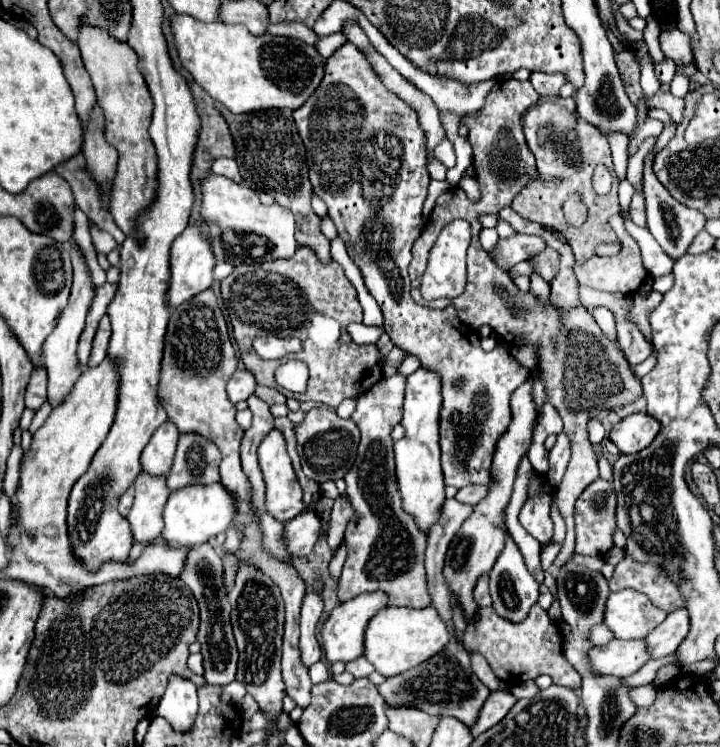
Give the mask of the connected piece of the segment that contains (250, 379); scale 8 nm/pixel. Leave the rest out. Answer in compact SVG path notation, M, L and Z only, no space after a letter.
M240 367L226 385L226 391L228 391L228 397L232 403L246 401L250 395L254 395L254 389L256 389L254 375L244 367Z

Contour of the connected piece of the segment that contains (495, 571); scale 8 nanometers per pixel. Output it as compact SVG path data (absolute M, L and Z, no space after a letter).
M512 537L506 539L506 547L502 551L502 555L498 557L496 565L490 571L490 595L492 595L492 607L494 611L512 623L524 621L524 617L528 617L530 607L536 605L538 601L538 583L536 579L528 573L524 561L522 561L522 553L518 549L518 545L514 545Z

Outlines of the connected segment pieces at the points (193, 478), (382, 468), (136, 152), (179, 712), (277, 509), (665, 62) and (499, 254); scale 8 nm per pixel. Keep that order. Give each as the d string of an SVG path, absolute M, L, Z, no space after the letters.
M184 433L180 435L176 457L168 473L168 487L176 491L186 485L216 483L220 481L218 465L220 451L212 441L198 437L198 433Z
M396 373L394 377L380 381L372 391L362 395L356 403L356 411L352 413L352 421L358 425L362 441L354 467L344 475L346 495L354 507L354 517L350 519L344 533L348 557L338 583L340 601L350 601L360 593L380 589L388 593L390 605L396 607L430 605L424 569L428 537L422 533L422 529L418 529L418 525L414 525L414 517L402 509L394 473L394 439L390 433L402 419L404 389L406 377Z
M84 21L78 33L78 47L84 67L92 77L98 103L106 119L106 139L118 149L118 169L110 193L110 215L128 235L134 231L134 217L154 199L156 189L156 151L148 135L152 121L152 97L138 69L138 57L126 41L118 41L106 29Z
M180 675L170 677L166 693L156 707L156 715L164 717L176 731L188 731L198 713L196 685Z
M272 429L264 437L264 441L258 447L258 459L260 459L260 469L262 469L264 481L266 481L266 509L268 509L268 513L284 523L294 519L296 515L304 513L307 506L302 501L302 487L298 485L296 473L292 469L292 461L286 451L286 441L284 441L282 433L278 433L278 429Z
M664 57L662 61L656 63L656 77L660 83L670 83L674 79L674 73L676 73L676 65L670 57Z
M512 235L506 239L498 239L494 251L490 251L490 257L498 267L508 271L520 261L526 261L528 257L540 253L546 247L546 243L540 237L530 237L530 235Z

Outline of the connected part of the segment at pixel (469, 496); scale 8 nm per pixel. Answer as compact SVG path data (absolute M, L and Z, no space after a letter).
M472 485L472 487L462 487L458 493L456 493L456 501L462 501L466 505L476 505L484 495L486 495L488 487L484 485Z

